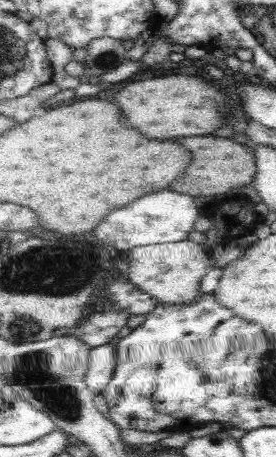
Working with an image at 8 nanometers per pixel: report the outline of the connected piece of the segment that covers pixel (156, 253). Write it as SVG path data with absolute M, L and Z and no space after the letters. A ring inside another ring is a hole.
M189 240L136 246L128 252L126 258L128 280L138 289L142 289L142 292L156 297L158 304L189 305L201 295L199 280L202 280L205 272L210 268L208 264L210 257L202 244Z

